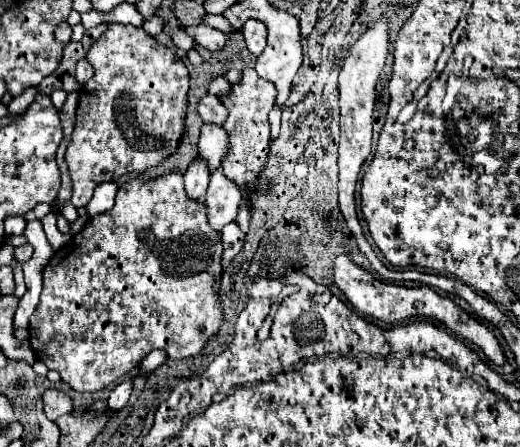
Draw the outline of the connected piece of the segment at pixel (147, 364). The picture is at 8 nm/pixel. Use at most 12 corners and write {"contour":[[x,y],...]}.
{"contour":[[161,351],[151,353],[141,361],[141,375],[153,373],[165,355]]}

